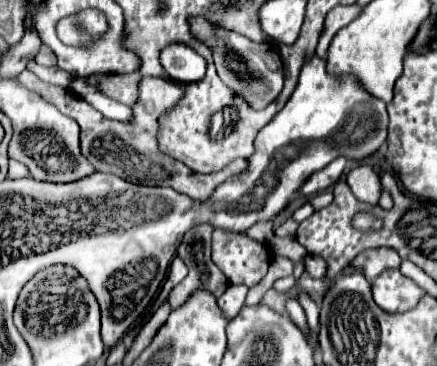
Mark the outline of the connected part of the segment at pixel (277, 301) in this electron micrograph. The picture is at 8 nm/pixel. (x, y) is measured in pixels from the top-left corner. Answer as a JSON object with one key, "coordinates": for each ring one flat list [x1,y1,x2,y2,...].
{"coordinates":[[269,290,269,292,263,296,261,304,267,304,269,308,285,314,285,300,287,300,287,296,281,296,281,294,277,294,275,290]]}

